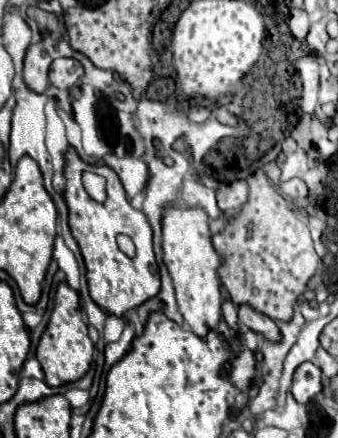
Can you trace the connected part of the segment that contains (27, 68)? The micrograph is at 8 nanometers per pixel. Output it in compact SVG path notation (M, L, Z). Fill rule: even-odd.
M42 41L32 43L28 47L26 57L24 57L24 81L32 91L44 93L44 89L48 85L50 63L52 63L52 57L44 51Z

